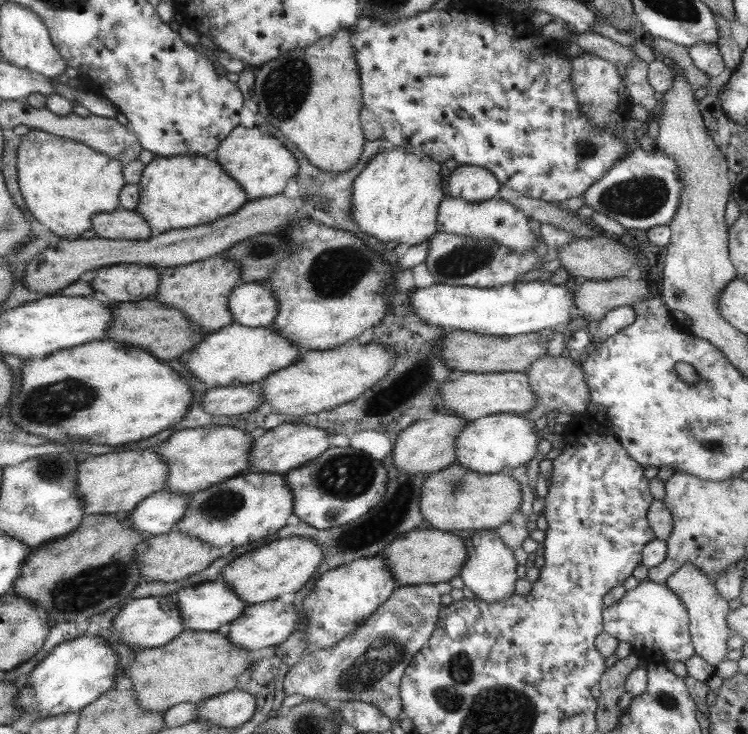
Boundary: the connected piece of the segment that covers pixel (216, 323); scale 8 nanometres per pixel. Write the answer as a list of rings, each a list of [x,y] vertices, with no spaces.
[[[221,254],[191,264],[161,269],[153,300],[179,309],[189,322],[199,325],[199,331],[205,336],[233,323],[227,298],[239,283],[239,270],[241,265]]]

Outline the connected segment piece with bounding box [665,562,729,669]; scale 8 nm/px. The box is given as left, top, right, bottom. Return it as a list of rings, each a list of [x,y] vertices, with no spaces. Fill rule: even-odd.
[[[685,562],[679,569],[666,579],[669,590],[683,602],[689,618],[689,636],[693,644],[694,655],[699,656],[711,668],[715,669],[717,664],[727,655],[727,602],[717,591],[712,580],[701,570]]]

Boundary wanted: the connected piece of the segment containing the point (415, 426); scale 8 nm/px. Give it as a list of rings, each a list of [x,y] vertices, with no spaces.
[[[436,413],[431,419],[413,421],[406,429],[398,434],[394,441],[391,461],[393,467],[401,473],[436,473],[453,465],[455,461],[454,439],[459,436],[465,426],[466,420],[458,416]]]

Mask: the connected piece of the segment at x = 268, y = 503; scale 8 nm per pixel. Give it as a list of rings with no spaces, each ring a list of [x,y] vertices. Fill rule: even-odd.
[[[250,470],[187,495],[187,502],[187,511],[173,529],[215,548],[225,544],[231,544],[232,548],[245,546],[248,542],[265,538],[267,534],[278,533],[294,512],[291,491],[285,485],[283,475]]]

